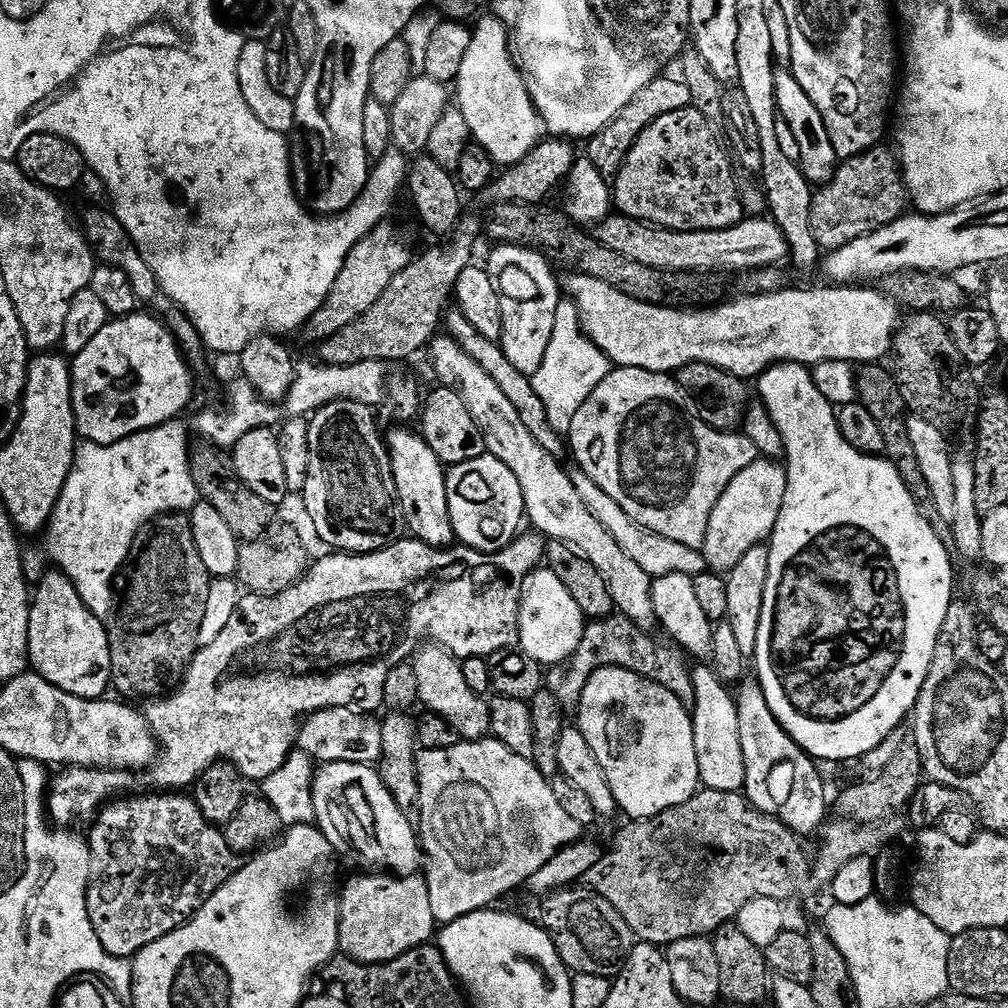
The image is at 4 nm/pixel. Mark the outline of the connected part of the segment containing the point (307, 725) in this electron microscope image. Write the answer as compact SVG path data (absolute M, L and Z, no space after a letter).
M355 707L324 708L307 717L300 725L299 751L312 756L321 765L334 762L379 765L382 759L382 723L375 715L365 714Z

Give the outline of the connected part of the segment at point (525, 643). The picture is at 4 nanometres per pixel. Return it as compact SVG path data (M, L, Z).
M541 566L525 578L524 591L520 594L519 651L545 666L558 665L578 650L585 627L586 618L578 610L578 602L574 602L566 586L562 586L562 581L548 567Z

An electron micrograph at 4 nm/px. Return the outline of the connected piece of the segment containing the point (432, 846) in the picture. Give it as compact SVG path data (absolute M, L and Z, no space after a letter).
M485 738L482 740L473 740L471 742L461 742L453 748L439 748L438 750L424 750L419 753L418 763L420 765L420 807L422 809L422 848L426 853L426 864L428 860L428 872L426 879L428 889L430 890L430 910L434 910L434 918L437 925L443 926L462 918L471 912L483 912L491 909L492 904L499 896L504 896L507 892L512 892L515 888L523 889L527 885L528 879L535 874L537 870L542 870L554 854L558 854L565 844L575 844L581 839L582 829L580 823L562 806L558 798L553 781L549 777L541 774L536 769L535 763L510 750L501 740L495 738Z

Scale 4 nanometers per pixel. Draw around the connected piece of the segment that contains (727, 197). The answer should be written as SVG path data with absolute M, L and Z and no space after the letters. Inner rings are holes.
M691 106L674 110L670 114L662 114L662 118L646 126L646 130L642 130L642 134L628 151L622 170L614 178L615 211L619 215L675 232L722 230L745 219L746 213L740 205L738 179L736 180L735 174L732 173L733 161L721 137L719 140L712 128L715 128L713 121L707 120L697 108Z

